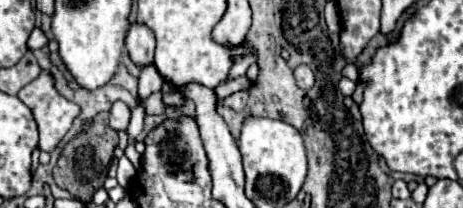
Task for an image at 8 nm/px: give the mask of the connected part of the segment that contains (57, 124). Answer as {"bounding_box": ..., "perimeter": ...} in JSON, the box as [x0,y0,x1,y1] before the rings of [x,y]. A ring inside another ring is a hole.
{"bounding_box":[17,70,81,152],"perimeter":[[[41,70],[41,74],[33,82],[29,82],[27,86],[23,86],[19,90],[17,98],[23,104],[27,104],[27,108],[31,110],[31,114],[33,114],[33,118],[37,122],[37,128],[39,128],[39,144],[37,146],[43,152],[53,152],[57,148],[57,144],[61,142],[61,138],[71,128],[73,120],[81,114],[81,108],[75,102],[71,102],[71,100],[67,100],[67,98],[63,98],[59,94],[59,90],[55,88],[55,78],[53,78],[53,74],[49,70]]]}

